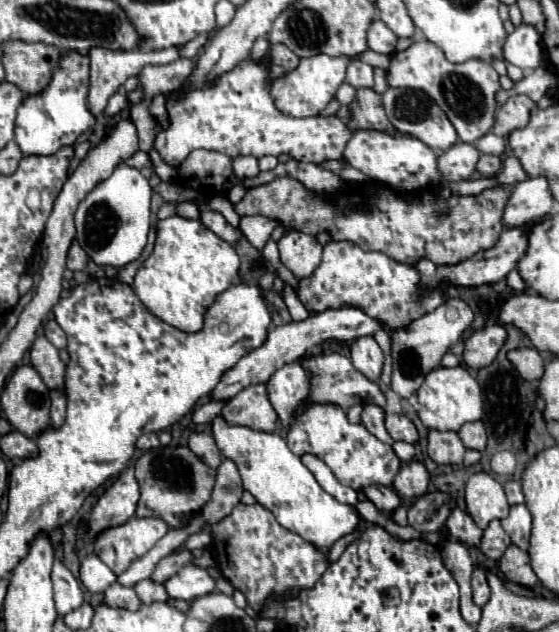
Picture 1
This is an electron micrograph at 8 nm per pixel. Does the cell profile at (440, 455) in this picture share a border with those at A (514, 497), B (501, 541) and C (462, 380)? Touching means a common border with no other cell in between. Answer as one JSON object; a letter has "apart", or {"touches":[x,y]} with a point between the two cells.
{"A":"apart","B":"apart","C":{"touches":[442,430]}}

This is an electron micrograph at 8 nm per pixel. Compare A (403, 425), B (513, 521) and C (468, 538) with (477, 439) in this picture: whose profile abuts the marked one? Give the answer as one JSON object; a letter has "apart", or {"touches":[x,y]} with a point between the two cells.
{"A":"apart","B":"apart","C":"apart"}

